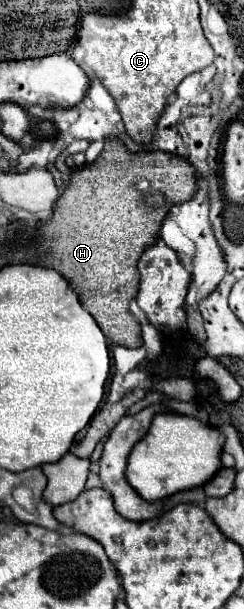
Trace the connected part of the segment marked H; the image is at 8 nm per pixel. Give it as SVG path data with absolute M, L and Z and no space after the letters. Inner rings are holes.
M106 138L102 154L92 164L76 170L66 184L64 194L58 198L54 216L48 222L42 222L40 236L26 244L26 262L58 270L70 282L70 288L78 292L82 306L94 316L110 344L138 348L140 324L130 312L130 302L136 298L140 282L138 258L142 256L142 250L158 240L160 226L170 208L188 202L194 196L194 186L196 172L186 158L168 152L130 152L120 140Z

